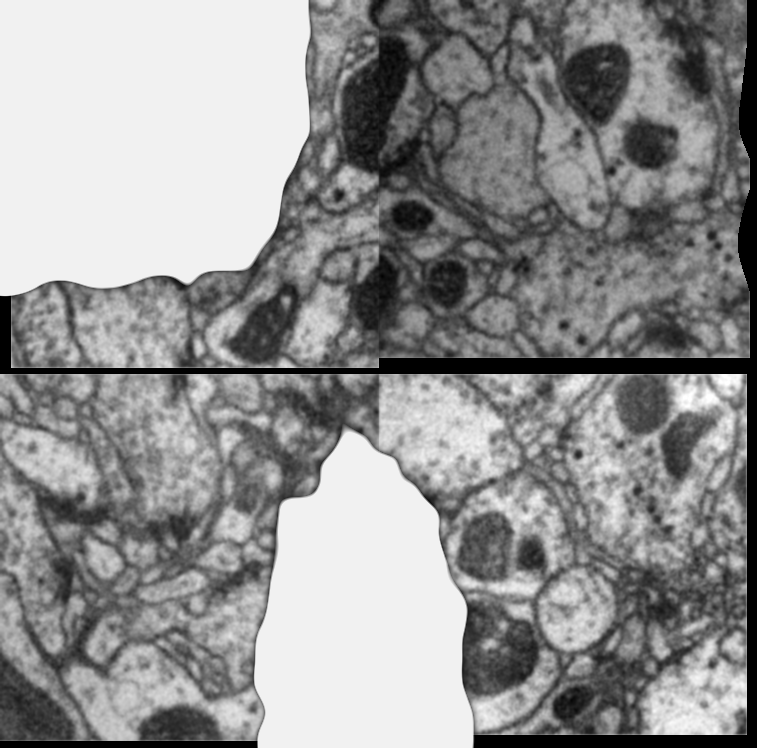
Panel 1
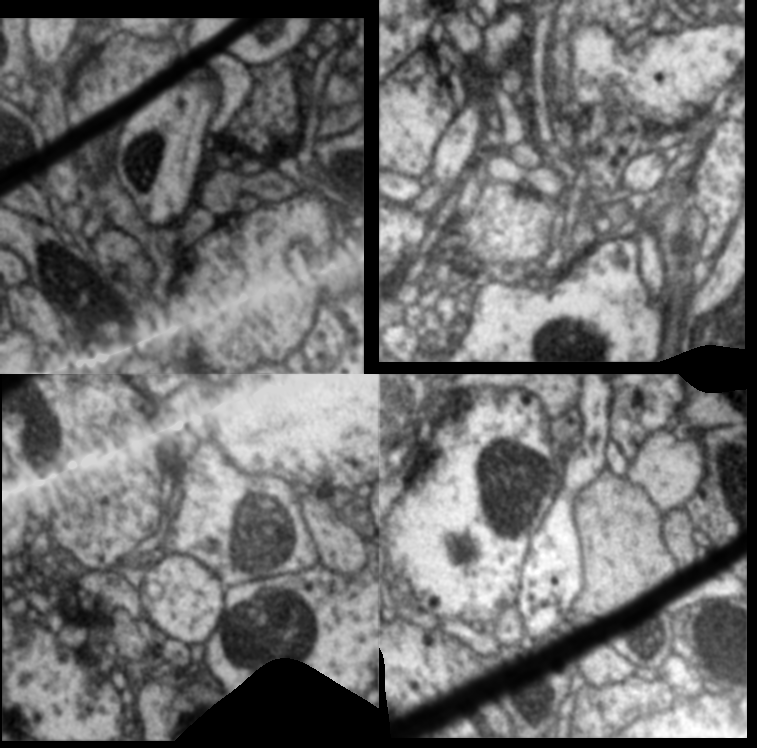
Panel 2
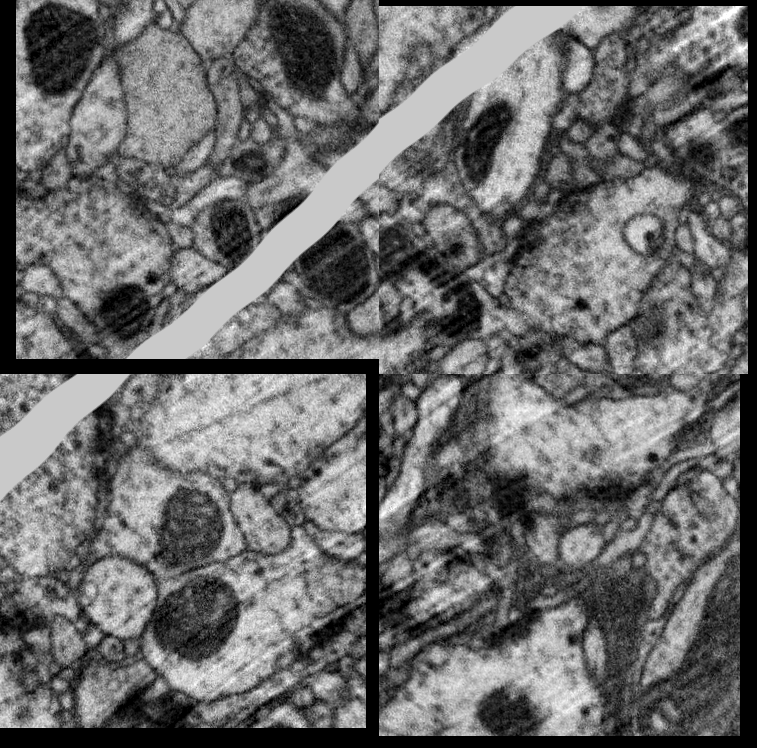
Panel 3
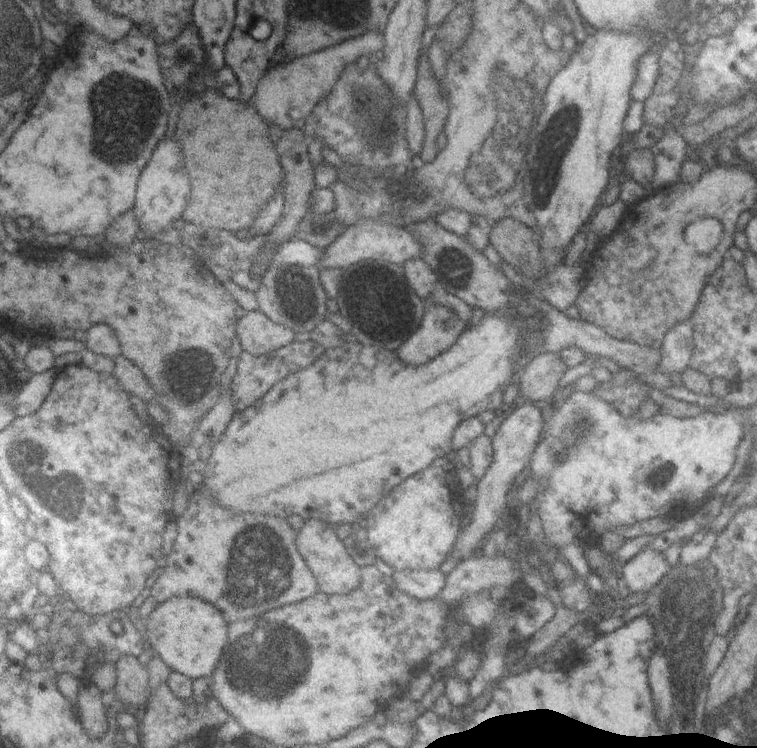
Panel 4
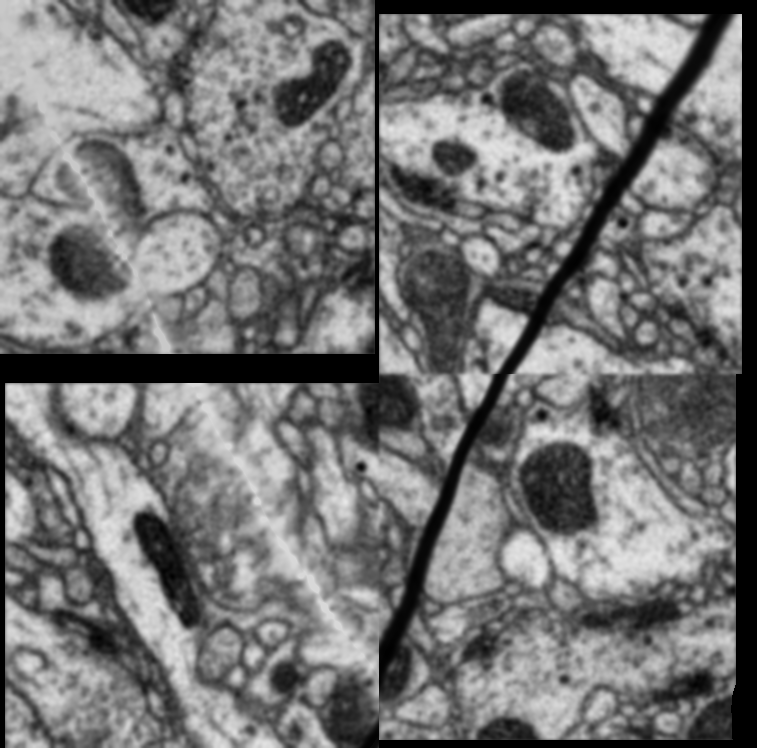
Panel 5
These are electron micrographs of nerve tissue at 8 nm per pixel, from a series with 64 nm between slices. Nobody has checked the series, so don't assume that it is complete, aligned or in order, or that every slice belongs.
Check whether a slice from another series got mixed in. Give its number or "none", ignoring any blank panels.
none

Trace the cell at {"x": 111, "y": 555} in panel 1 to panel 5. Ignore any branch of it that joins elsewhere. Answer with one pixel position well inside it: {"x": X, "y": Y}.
{"x": 477, "y": 252}

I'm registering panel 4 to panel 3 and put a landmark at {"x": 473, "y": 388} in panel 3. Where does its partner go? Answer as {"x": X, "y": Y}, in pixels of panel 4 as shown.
{"x": 551, "y": 422}

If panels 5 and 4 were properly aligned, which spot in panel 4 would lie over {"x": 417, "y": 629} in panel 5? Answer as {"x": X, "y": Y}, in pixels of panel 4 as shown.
{"x": 265, "y": 255}

